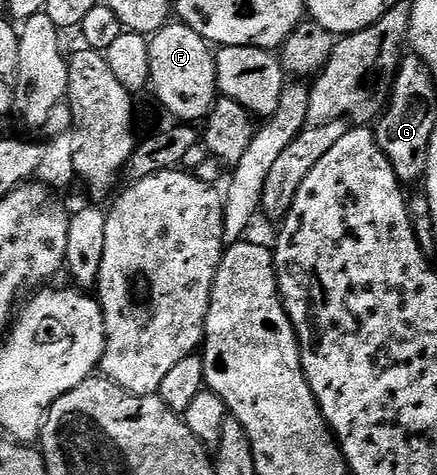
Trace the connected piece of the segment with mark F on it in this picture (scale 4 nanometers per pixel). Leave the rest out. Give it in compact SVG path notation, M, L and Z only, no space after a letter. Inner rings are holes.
M176 20L162 27L156 34L151 35L148 52L148 80L151 93L156 93L157 100L173 114L171 117L176 120L196 120L192 118L198 117L199 114L200 117L207 115L218 94L216 89L216 63L209 43L205 42L202 36L198 36L198 32L194 32L183 22Z

